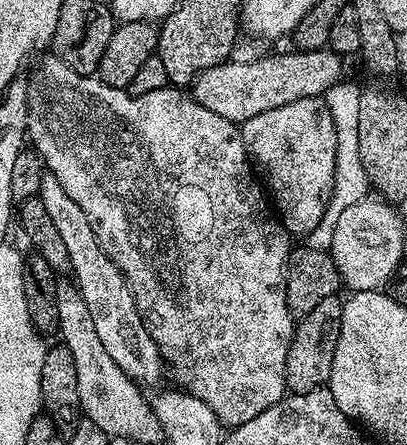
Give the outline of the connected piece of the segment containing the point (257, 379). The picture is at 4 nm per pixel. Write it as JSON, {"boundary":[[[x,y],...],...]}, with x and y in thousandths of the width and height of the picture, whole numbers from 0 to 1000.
{"boundary":[[[133,119],[118,121],[115,128],[118,133],[96,153],[88,148],[71,169],[66,312],[74,328],[106,360],[120,391],[150,407],[150,425],[160,425],[160,434],[170,434],[170,443],[179,443],[179,452],[199,461],[199,472],[209,488],[219,488],[258,569],[310,622],[337,676],[337,694],[351,706],[351,726],[366,739],[418,840],[420,834],[430,840],[430,852],[440,858],[432,863],[464,885],[494,892],[494,901],[504,901],[504,910],[514,910],[523,928],[533,928],[541,951],[568,964],[590,960],[595,951],[607,951],[698,894],[708,876],[705,778],[725,753],[730,724],[705,683],[700,634],[705,578],[715,571],[720,546],[705,512],[671,481],[649,413],[631,400],[622,369],[607,355],[595,292],[572,272],[543,263],[543,254],[504,245],[504,236],[486,231],[462,207],[457,213],[450,207],[457,202],[437,193],[413,191],[376,200],[376,209],[327,213],[319,202],[253,187],[233,169],[201,169],[189,164],[189,155],[170,155],[170,146],[160,146],[160,137],[150,137]]]}

